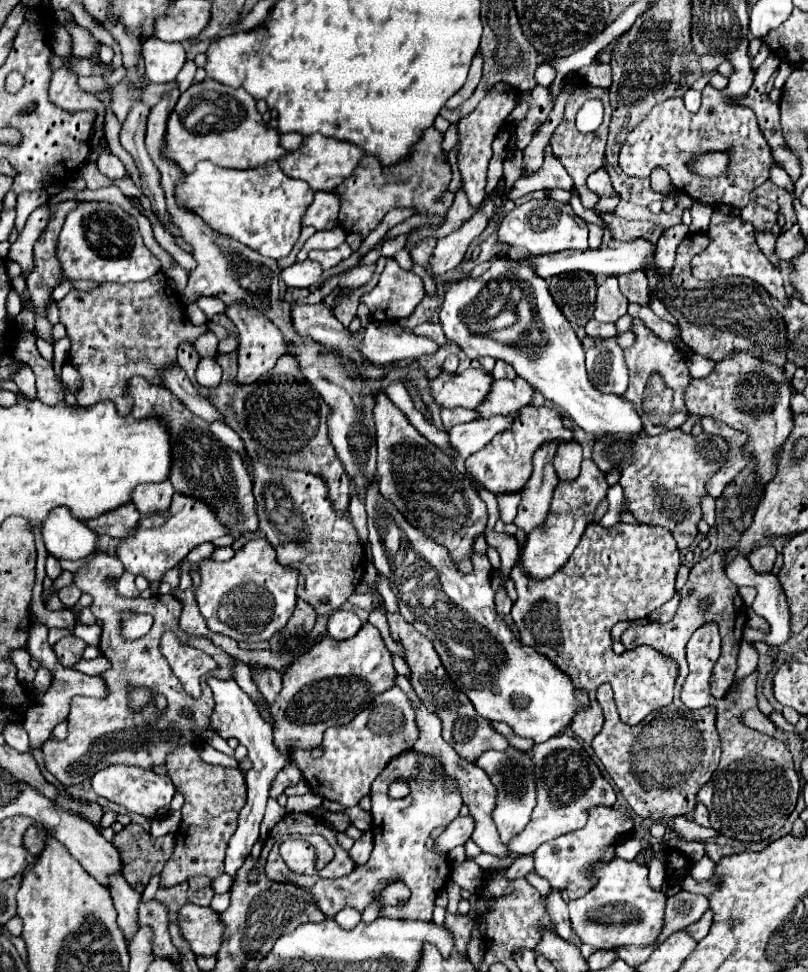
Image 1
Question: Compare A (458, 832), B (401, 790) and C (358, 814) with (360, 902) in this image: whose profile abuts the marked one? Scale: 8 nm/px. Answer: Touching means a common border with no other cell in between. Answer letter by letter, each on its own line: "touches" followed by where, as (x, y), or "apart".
A: touches (451, 821)
B: touches (402, 780)
C: touches (371, 821)

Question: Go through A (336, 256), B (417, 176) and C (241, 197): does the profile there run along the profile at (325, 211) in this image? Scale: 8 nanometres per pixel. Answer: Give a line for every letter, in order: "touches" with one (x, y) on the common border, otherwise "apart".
A: apart
B: touches (339, 205)
C: touches (306, 209)

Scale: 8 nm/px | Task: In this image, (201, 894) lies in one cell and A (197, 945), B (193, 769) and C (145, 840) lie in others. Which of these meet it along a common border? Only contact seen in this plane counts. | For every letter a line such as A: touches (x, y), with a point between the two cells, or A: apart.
A: touches (197, 905)
B: touches (201, 875)
C: apart

